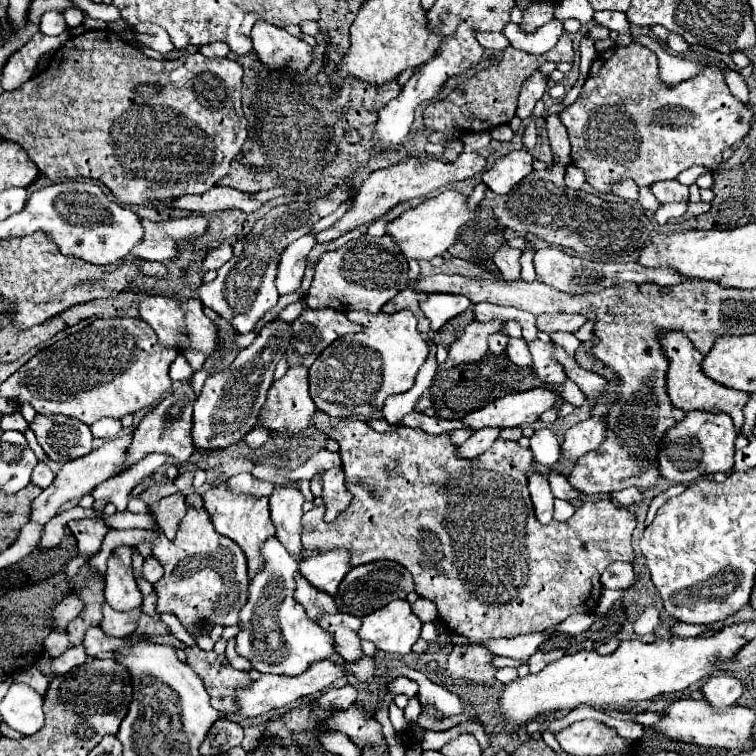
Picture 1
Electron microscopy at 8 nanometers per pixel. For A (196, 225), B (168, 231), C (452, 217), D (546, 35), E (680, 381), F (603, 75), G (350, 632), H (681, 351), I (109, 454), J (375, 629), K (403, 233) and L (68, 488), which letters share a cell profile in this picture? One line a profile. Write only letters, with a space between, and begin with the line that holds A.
A B
C K
D
E H
F
G
I L
J

